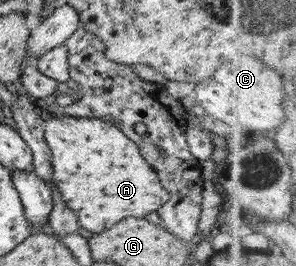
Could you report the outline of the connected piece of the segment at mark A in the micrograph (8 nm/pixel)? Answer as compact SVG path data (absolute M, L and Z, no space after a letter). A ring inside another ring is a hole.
M45 117L42 125L43 139L51 153L51 182L57 186L65 206L75 212L81 228L95 234L111 228L115 222L127 216L141 216L157 210L167 202L168 192L162 187L157 173L140 155L137 145L127 139L120 130L98 118Z

